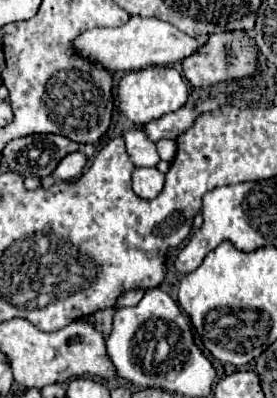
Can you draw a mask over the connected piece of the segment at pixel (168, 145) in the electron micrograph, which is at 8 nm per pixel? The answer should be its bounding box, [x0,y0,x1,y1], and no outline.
[156,139,176,161]

